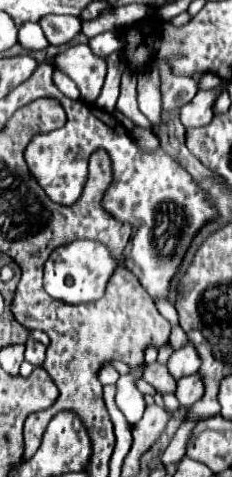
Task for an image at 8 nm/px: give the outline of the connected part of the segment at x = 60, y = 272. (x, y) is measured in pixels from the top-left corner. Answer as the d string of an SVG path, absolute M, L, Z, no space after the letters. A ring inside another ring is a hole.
M75 240L55 248L45 262L45 290L49 296L63 300L67 304L83 304L99 300L105 294L109 276L113 274L117 262L97 240Z

